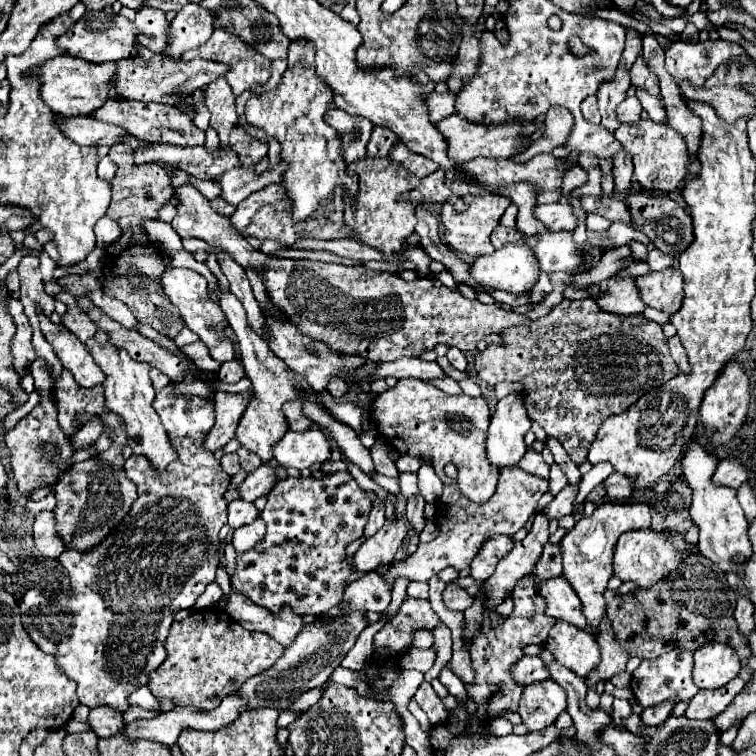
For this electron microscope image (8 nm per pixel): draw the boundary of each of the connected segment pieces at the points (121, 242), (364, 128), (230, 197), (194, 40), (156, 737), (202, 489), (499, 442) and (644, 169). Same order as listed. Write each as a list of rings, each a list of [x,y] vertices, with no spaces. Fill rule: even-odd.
[[[122,143],[112,145],[108,157],[118,165],[118,171],[116,171],[116,177],[110,181],[112,203],[106,215],[122,227],[122,237],[118,239],[118,243],[114,243],[106,251],[108,261],[102,271],[104,275],[102,289],[106,295],[126,303],[132,309],[132,313],[136,313],[136,319],[142,325],[150,325],[160,335],[174,339],[182,331],[184,319],[180,317],[178,309],[168,301],[168,297],[164,297],[164,291],[160,289],[160,269],[164,269],[166,263],[162,261],[162,253],[154,245],[148,245],[144,241],[148,239],[148,235],[142,227],[142,221],[156,219],[158,209],[164,203],[168,203],[170,197],[174,195],[174,189],[170,187],[170,175],[164,167],[154,165],[154,163],[136,165],[132,157],[132,149]]]
[[[332,109],[326,113],[326,123],[336,129],[338,139],[340,139],[340,149],[342,157],[346,163],[352,163],[356,159],[366,157],[366,143],[372,133],[372,123],[368,119],[350,115],[342,109]],[[364,121],[364,125],[362,125]]]
[[[284,163],[276,165],[274,169],[264,171],[262,175],[256,175],[254,167],[250,167],[250,169],[236,167],[236,169],[224,171],[222,175],[214,177],[214,181],[218,181],[218,185],[222,189],[222,199],[226,199],[232,205],[238,205],[248,195],[264,189],[266,185],[280,183],[280,169],[284,169]]]
[[[188,3],[172,19],[170,29],[166,33],[166,47],[162,55],[180,59],[184,51],[204,45],[210,39],[212,31],[214,31],[212,13],[208,13],[208,9],[196,3]]]
[[[348,613],[348,617],[338,617],[336,621],[328,623],[324,629],[312,629],[312,625],[304,625],[302,631],[298,633],[298,637],[294,639],[292,647],[288,647],[284,651],[284,657],[280,657],[280,661],[276,661],[276,665],[272,665],[268,671],[264,671],[256,677],[250,677],[240,689],[226,695],[216,709],[204,711],[204,709],[198,709],[192,705],[174,707],[172,711],[160,713],[152,719],[136,719],[132,723],[126,723],[120,733],[128,741],[148,739],[148,741],[158,741],[164,745],[174,745],[176,737],[186,727],[200,729],[200,731],[218,731],[218,729],[234,723],[240,717],[240,713],[244,713],[244,711],[252,711],[252,709],[260,709],[260,707],[272,707],[272,709],[282,711],[300,693],[320,687],[328,681],[332,671],[342,663],[344,655],[352,649],[352,645],[356,643],[356,637],[360,635],[360,631],[364,627],[366,627],[364,613]]]
[[[162,389],[156,393],[156,401],[154,401],[154,409],[156,413],[160,415],[168,435],[170,435],[170,441],[172,445],[176,447],[178,451],[178,461],[172,463],[172,467],[166,469],[164,475],[156,477],[156,473],[152,473],[152,465],[148,465],[148,461],[144,461],[144,457],[136,457],[132,455],[130,459],[126,459],[126,465],[124,465],[124,471],[128,475],[130,481],[134,481],[138,485],[138,499],[134,501],[128,517],[124,517],[122,525],[106,539],[102,541],[96,549],[88,551],[88,553],[80,553],[80,551],[64,551],[59,557],[60,563],[70,573],[70,593],[60,593],[56,595],[54,587],[46,587],[46,589],[28,589],[22,599],[18,601],[18,607],[22,611],[22,625],[26,629],[26,633],[30,635],[30,639],[44,651],[44,653],[52,653],[56,657],[56,665],[70,677],[78,683],[78,697],[80,697],[80,703],[82,705],[88,705],[88,707],[102,707],[102,705],[108,705],[116,711],[126,711],[128,709],[128,695],[132,691],[136,691],[138,687],[146,685],[148,683],[148,673],[154,671],[166,657],[166,651],[164,651],[164,639],[170,631],[170,625],[174,621],[174,613],[180,611],[180,609],[188,609],[196,603],[198,595],[206,589],[208,583],[214,581],[214,573],[216,573],[216,567],[218,567],[218,549],[220,549],[220,541],[218,541],[218,531],[222,529],[222,525],[226,523],[226,501],[224,501],[224,493],[228,491],[228,485],[230,485],[230,475],[226,475],[220,467],[220,461],[214,459],[212,453],[200,449],[200,439],[204,439],[204,435],[208,433],[208,429],[212,429],[214,425],[214,405],[208,405],[208,401],[200,401],[200,397],[176,397],[176,393],[172,393],[172,389]]]
[[[510,393],[498,401],[486,439],[486,455],[492,467],[504,469],[518,465],[526,453],[524,433],[530,429],[530,425],[532,421],[520,393]]]
[[[640,119],[638,123],[622,123],[614,131],[614,137],[622,143],[624,151],[630,153],[632,163],[634,163],[634,179],[644,189],[674,191],[682,185],[686,177],[688,153],[686,153],[686,145],[680,133],[670,129],[668,125],[654,123],[652,119]]]

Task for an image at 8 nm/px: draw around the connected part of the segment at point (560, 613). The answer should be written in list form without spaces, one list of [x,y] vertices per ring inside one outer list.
[[[550,577],[536,585],[536,593],[546,601],[546,613],[554,619],[568,621],[576,627],[586,627],[580,599],[576,597],[576,591],[564,577]]]

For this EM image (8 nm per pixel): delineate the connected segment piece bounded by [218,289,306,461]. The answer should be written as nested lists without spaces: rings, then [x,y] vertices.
[[[218,289],[218,297],[220,297],[220,307],[228,317],[228,323],[232,325],[234,333],[240,343],[240,351],[242,363],[245,368],[245,374],[250,378],[252,383],[252,393],[246,405],[246,411],[242,413],[238,427],[236,427],[236,439],[240,441],[242,447],[246,447],[248,451],[256,453],[262,461],[272,459],[272,445],[284,437],[284,433],[288,431],[288,421],[282,413],[282,403],[288,399],[296,399],[296,381],[300,381],[300,385],[304,385],[306,381],[302,377],[296,377],[296,373],[292,373],[266,345],[266,341],[262,337],[258,337],[256,333],[252,333],[252,329],[248,329],[248,321],[246,321],[246,313],[244,307],[240,305],[240,301],[236,299],[236,295],[232,293],[220,293]]]

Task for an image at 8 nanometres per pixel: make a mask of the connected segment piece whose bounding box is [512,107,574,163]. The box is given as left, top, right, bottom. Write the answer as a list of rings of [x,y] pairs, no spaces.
[[[552,107],[546,113],[544,119],[544,133],[542,137],[538,137],[526,151],[522,151],[520,155],[512,155],[512,161],[516,163],[524,163],[530,161],[532,157],[540,155],[540,153],[552,153],[552,149],[556,149],[558,145],[562,145],[570,133],[572,127],[572,113],[568,113],[568,109],[564,107]]]

